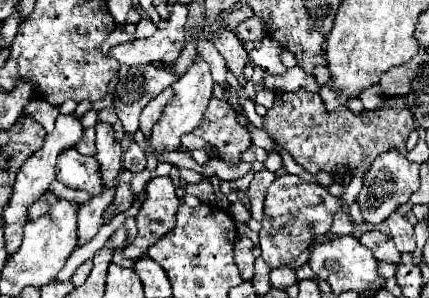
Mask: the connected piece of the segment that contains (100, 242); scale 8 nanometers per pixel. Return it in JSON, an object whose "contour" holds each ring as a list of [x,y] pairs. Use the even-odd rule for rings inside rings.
{"contour":[[[142,191],[140,193],[140,199],[136,199],[134,201],[134,205],[128,209],[128,211],[124,211],[124,213],[118,213],[110,223],[106,223],[106,227],[100,227],[100,231],[98,231],[98,235],[90,241],[90,243],[86,243],[86,245],[80,245],[76,251],[74,251],[74,255],[66,261],[66,265],[60,269],[60,273],[58,273],[58,279],[56,281],[70,281],[70,277],[72,277],[72,273],[84,263],[84,261],[88,261],[88,259],[92,259],[94,257],[94,253],[98,251],[98,249],[102,249],[104,247],[104,243],[108,241],[108,237],[114,233],[114,229],[118,229],[118,227],[122,227],[124,225],[124,221],[128,219],[128,217],[136,217],[138,215],[138,211],[140,211],[140,207],[142,207],[142,201],[146,199],[146,191]]]}

